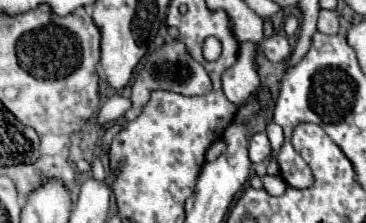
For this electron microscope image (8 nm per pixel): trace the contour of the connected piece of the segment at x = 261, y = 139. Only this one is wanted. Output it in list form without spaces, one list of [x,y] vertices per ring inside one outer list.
[[[257,132],[253,134],[251,142],[249,142],[249,160],[251,162],[265,162],[271,156],[271,146],[269,146],[269,138],[265,132]]]

